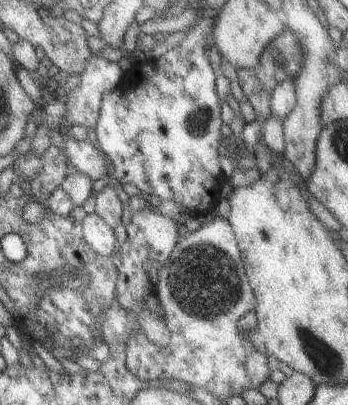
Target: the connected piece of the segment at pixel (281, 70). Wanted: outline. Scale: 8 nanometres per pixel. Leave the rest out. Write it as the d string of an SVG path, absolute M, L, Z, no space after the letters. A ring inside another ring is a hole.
M282 27L272 38L266 43L266 48L259 54L258 60L253 67L247 69L235 69L237 74L237 83L239 84L242 94L248 104L254 110L257 118L267 118L269 116L269 100L272 89L283 79L294 79L299 74L301 64L303 63L303 52L300 48L299 40L286 27Z

